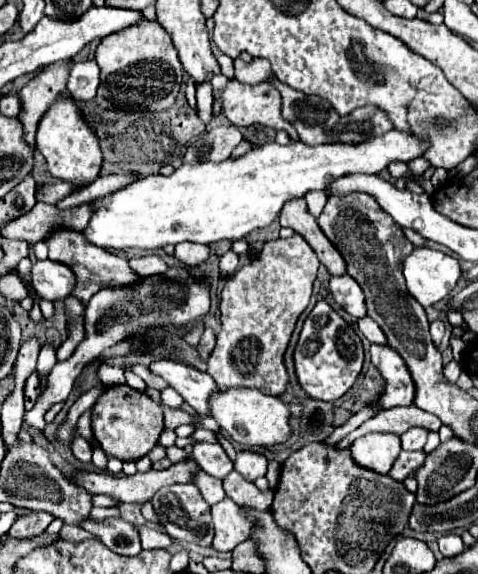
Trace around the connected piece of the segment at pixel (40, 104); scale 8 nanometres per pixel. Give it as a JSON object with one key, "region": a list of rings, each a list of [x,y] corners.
{"region":[[[70,60],[54,62],[54,66],[44,68],[34,80],[30,80],[20,90],[22,114],[18,116],[18,120],[24,126],[24,138],[26,142],[30,142],[30,146],[34,146],[34,136],[40,118],[48,112],[54,98],[66,90],[70,66],[72,66]]]}

